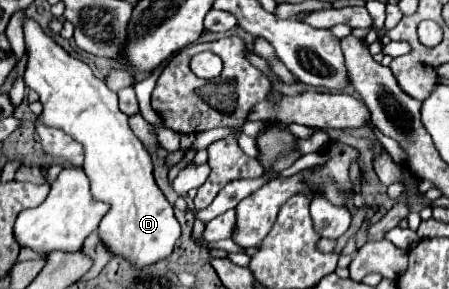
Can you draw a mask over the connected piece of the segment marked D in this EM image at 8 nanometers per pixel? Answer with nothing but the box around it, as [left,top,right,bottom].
[22,17,182,269]

